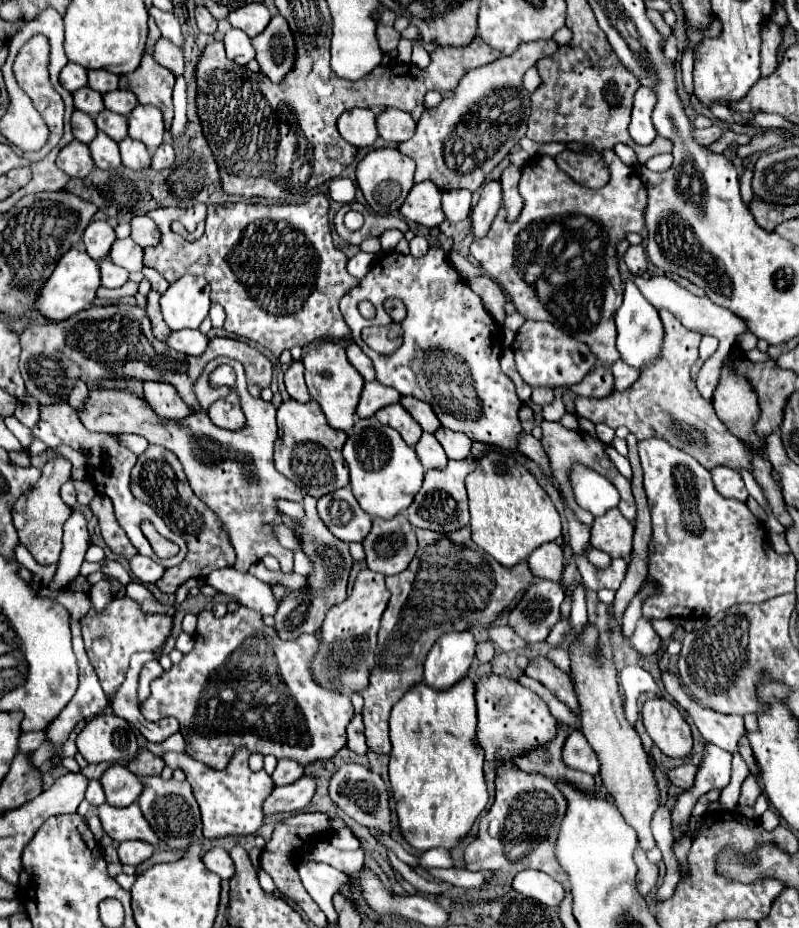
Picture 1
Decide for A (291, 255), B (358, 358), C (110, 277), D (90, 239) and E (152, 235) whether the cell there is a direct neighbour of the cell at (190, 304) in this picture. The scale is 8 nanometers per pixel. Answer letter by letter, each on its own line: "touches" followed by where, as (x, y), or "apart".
A: touches (197, 275)
B: apart
C: apart
D: apart
E: apart

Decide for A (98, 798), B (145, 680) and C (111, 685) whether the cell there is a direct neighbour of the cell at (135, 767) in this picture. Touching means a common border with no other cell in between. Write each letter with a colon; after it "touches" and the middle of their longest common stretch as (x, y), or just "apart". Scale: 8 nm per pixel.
A: apart
B: apart
C: apart

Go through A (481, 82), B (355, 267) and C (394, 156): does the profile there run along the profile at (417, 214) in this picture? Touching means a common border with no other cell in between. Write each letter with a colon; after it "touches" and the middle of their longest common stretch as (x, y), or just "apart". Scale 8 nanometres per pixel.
A: touches (430, 181)
B: apart
C: touches (405, 198)

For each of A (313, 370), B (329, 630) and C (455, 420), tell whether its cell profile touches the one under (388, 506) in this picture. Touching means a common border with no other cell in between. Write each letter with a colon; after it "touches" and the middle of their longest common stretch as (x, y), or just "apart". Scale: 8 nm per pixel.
A: touches (352, 425)
B: apart
C: apart

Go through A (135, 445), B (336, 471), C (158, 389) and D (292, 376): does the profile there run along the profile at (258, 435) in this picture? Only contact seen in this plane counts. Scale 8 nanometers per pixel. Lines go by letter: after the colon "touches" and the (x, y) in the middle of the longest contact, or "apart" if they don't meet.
A: touches (135, 435)
B: touches (273, 457)
C: touches (162, 415)
D: apart

